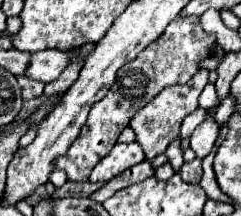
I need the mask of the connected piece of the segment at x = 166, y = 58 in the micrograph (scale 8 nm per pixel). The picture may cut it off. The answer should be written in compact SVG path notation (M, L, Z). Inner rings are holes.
M198 16L174 18L154 44L150 44L132 62L124 64L118 70L114 86L102 100L98 100L90 108L88 120L82 126L78 138L70 144L70 150L64 156L58 156L54 160L54 168L64 170L70 182L86 182L92 166L96 166L98 160L112 150L112 146L118 142L120 132L128 126L136 110L144 108L150 100L154 100L162 88L186 84L198 72L198 62L208 56L208 50L214 42L216 38L202 30Z

